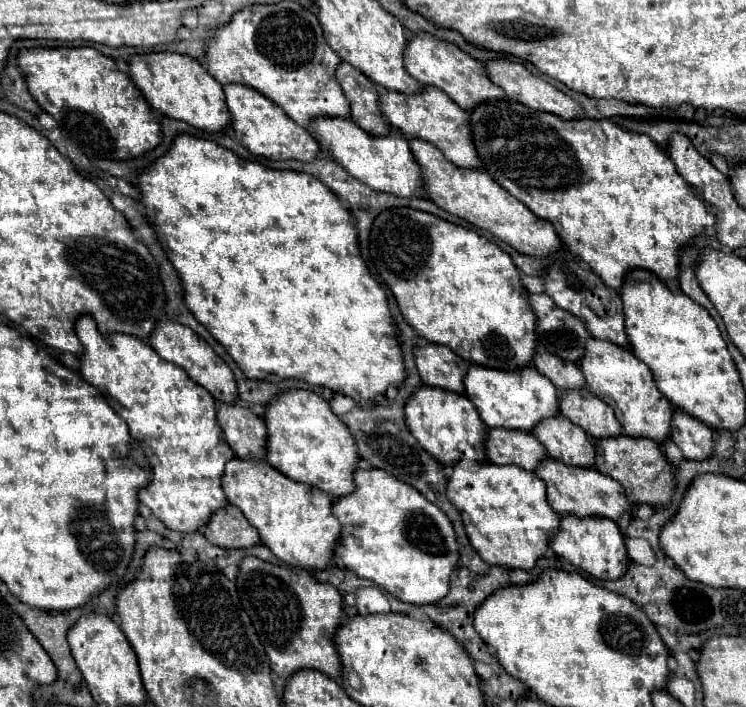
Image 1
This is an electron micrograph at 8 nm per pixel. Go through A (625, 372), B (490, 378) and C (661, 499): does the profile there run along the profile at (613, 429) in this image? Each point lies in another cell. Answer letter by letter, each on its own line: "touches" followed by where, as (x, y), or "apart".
A: touches (609, 407)
B: touches (559, 404)
C: touches (609, 437)

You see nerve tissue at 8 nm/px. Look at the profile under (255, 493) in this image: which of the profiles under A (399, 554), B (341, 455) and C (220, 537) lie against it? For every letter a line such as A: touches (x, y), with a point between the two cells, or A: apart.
A: touches (340, 533)
B: touches (300, 481)
C: touches (248, 520)

